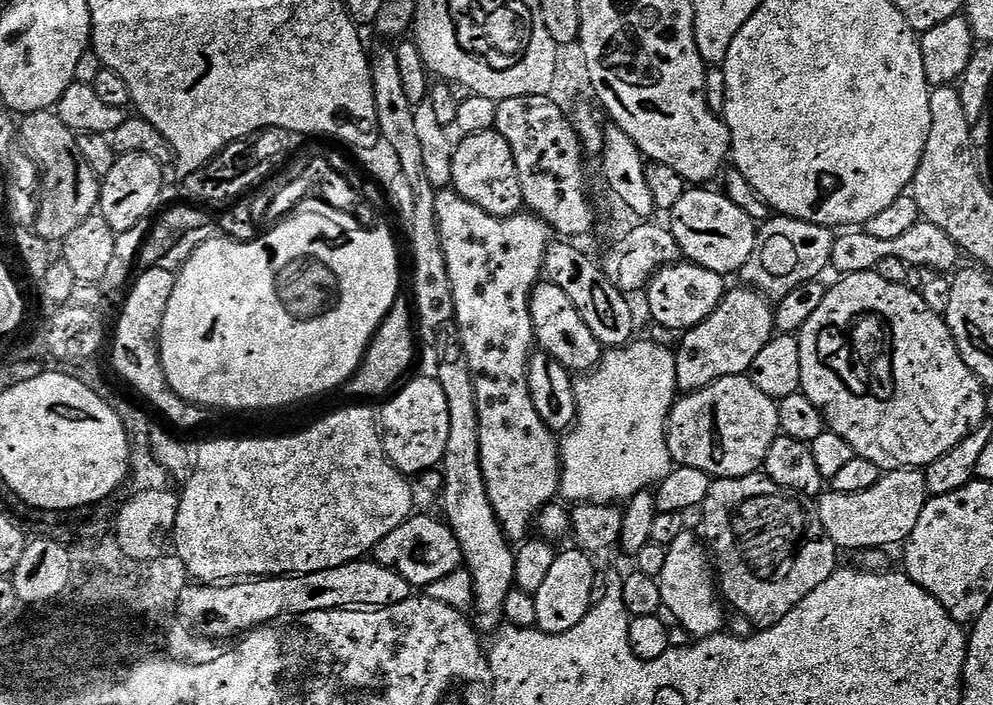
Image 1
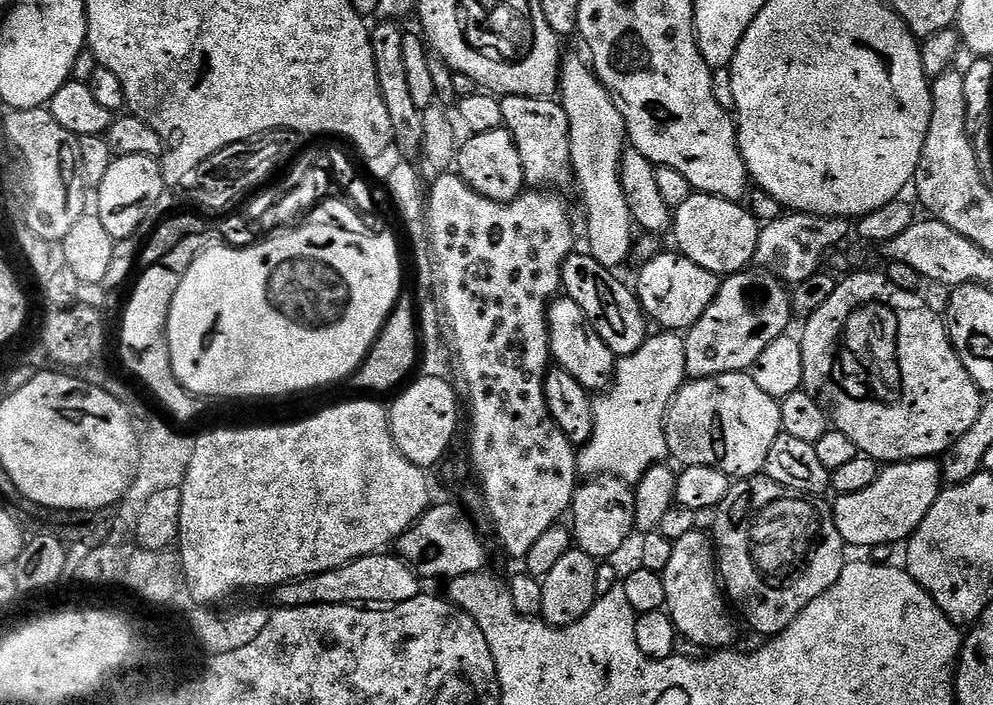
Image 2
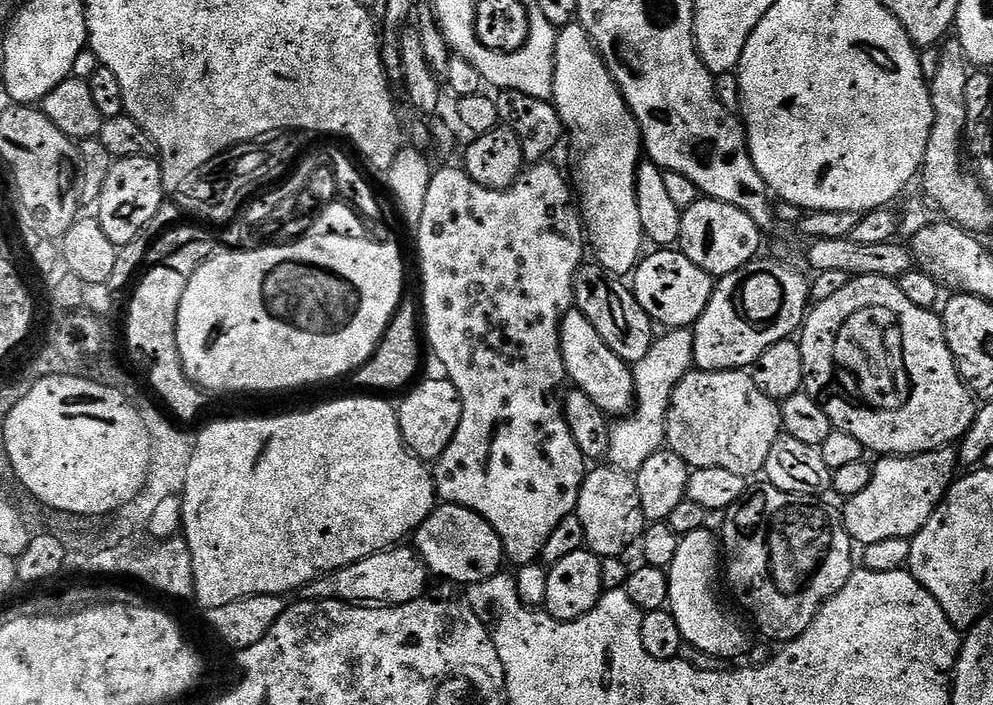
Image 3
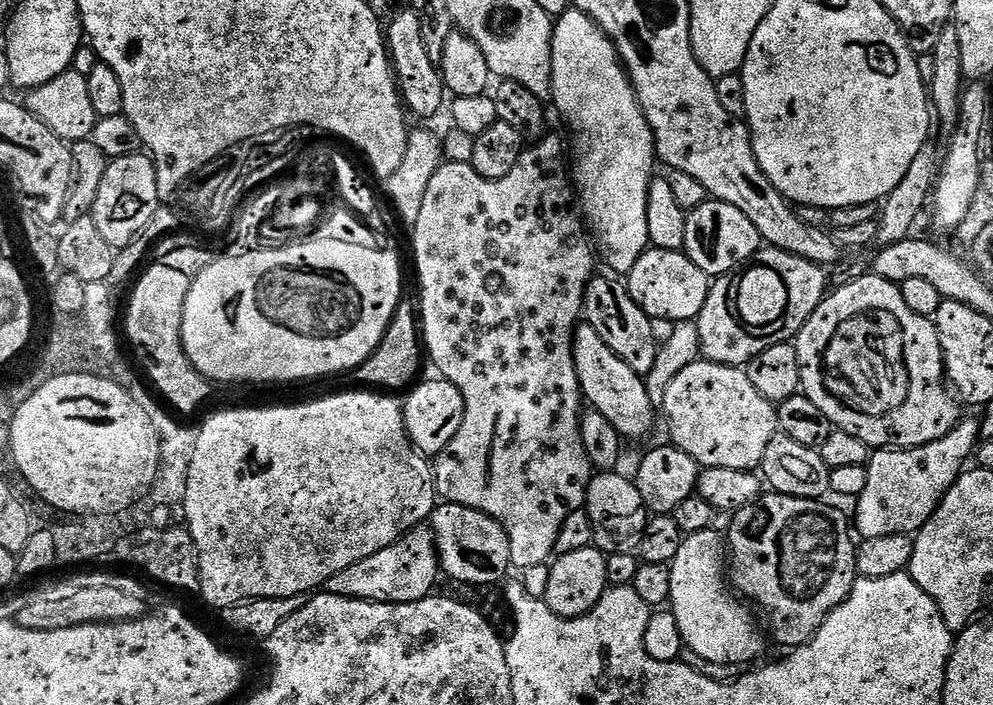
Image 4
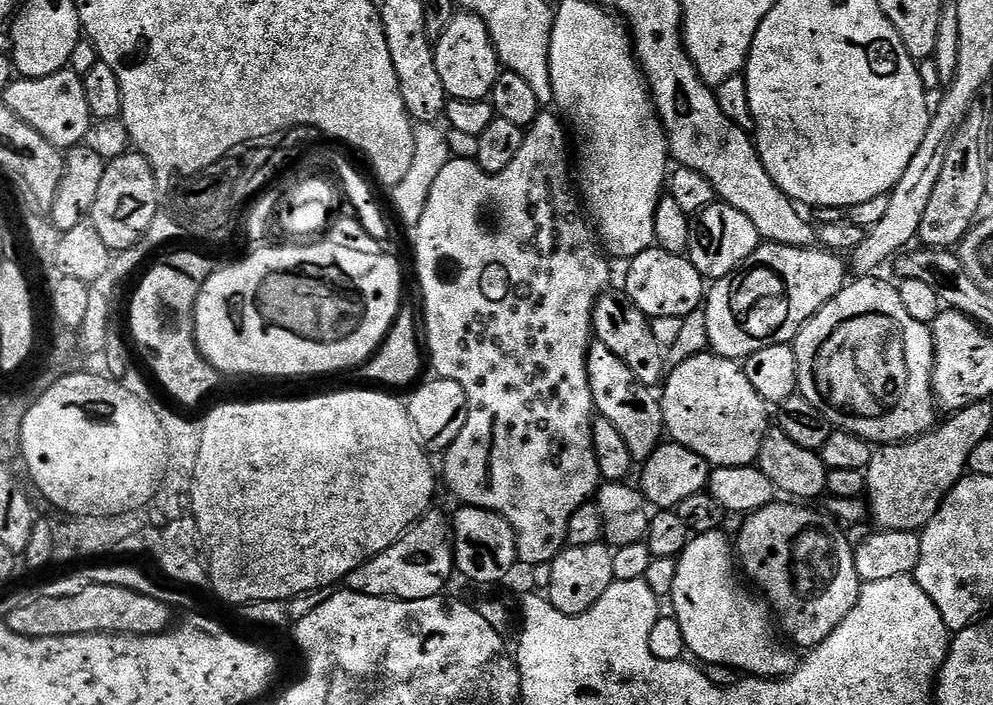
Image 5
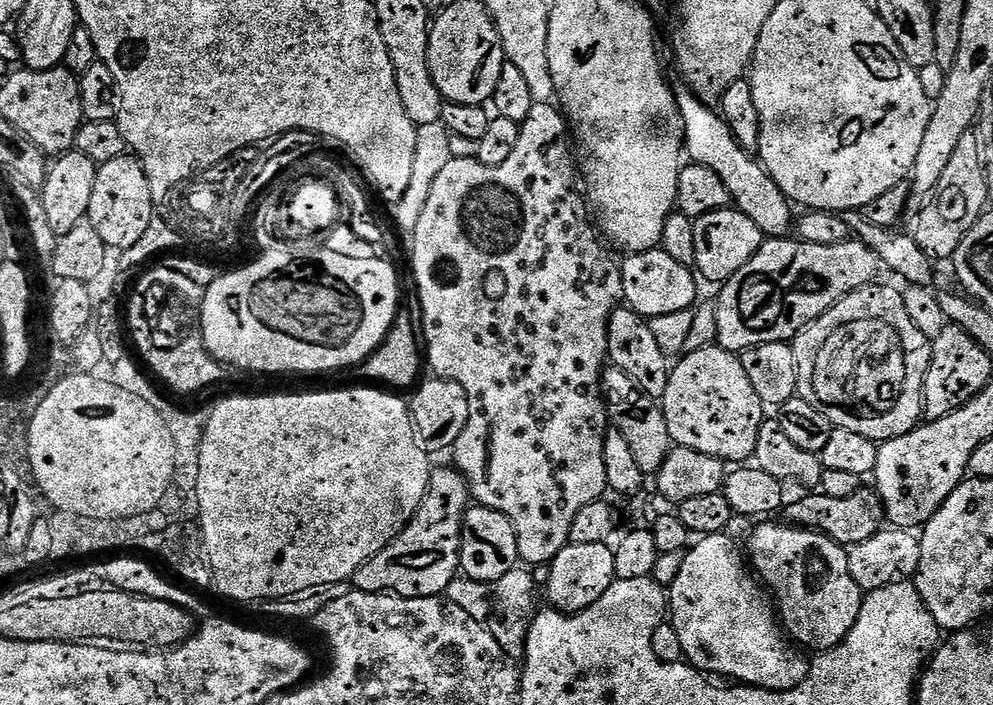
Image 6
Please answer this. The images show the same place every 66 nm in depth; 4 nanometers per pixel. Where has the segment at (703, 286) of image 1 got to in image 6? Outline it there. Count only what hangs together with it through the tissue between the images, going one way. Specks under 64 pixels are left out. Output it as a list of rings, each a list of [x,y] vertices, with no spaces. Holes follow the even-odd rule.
[[[651,248],[648,252],[637,252],[629,255],[627,259],[628,261],[623,261],[620,269],[624,287],[622,300],[639,316],[653,318],[658,315],[673,314],[691,309],[697,303],[697,277],[693,269],[682,262],[674,262],[674,258],[670,258],[670,254],[666,254],[663,248]]]

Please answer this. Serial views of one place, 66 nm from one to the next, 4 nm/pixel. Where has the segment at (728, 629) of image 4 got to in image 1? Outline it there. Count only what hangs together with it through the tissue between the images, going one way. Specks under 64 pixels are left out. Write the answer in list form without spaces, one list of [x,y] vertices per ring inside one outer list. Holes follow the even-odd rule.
[[[685,530],[682,534],[678,534],[678,539],[667,548],[666,567],[662,569],[662,574],[658,577],[661,602],[666,612],[667,610],[669,612],[667,615],[673,621],[676,619],[692,635],[692,638],[718,636],[725,631],[725,605],[716,604],[718,580],[714,575],[713,565],[712,568],[708,565],[709,553],[705,545],[699,539],[697,540],[691,536],[691,531]]]

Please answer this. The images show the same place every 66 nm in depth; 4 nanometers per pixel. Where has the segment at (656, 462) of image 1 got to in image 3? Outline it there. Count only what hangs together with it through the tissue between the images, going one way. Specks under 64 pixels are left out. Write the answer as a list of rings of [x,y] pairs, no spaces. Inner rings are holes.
[[[687,328],[668,330],[664,336],[653,339],[650,350],[632,368],[634,407],[626,418],[620,418],[611,425],[610,446],[607,459],[611,467],[634,474],[650,458],[650,454],[661,451],[666,444],[668,430],[668,407],[678,382],[686,373],[693,371],[692,355],[694,338]]]

